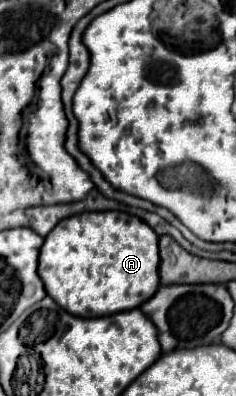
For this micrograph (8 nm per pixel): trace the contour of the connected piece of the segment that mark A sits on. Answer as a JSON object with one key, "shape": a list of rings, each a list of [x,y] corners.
{"shape":[[[123,211],[81,213],[63,219],[45,237],[39,277],[49,297],[77,317],[103,317],[137,309],[159,287],[159,247],[155,231]]]}

